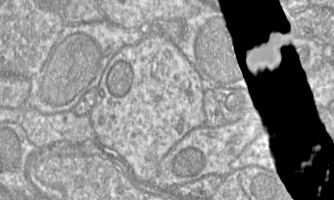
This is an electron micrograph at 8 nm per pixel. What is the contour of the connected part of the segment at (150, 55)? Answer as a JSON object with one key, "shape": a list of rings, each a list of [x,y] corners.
{"shape":[[[147,34],[138,44],[124,46],[117,54],[115,54],[103,72],[98,88],[95,89],[96,102],[89,115],[96,133],[97,142],[98,144],[119,153],[121,158],[126,160],[131,166],[138,178],[144,180],[156,180],[159,173],[159,163],[163,157],[191,130],[205,125],[207,119],[205,112],[205,91],[207,91],[207,89],[208,81],[202,78],[193,62],[185,53],[184,47],[180,48],[163,34]]]}

